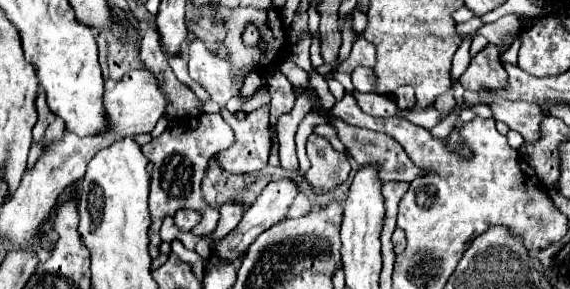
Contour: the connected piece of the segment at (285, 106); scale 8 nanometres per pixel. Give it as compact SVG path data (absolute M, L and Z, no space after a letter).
M278 65L271 66L265 71L264 76L266 77L271 95L271 101L269 103L271 129L276 132L274 124L281 115L291 113L291 109L295 105L295 93L293 93L291 83L281 73Z

